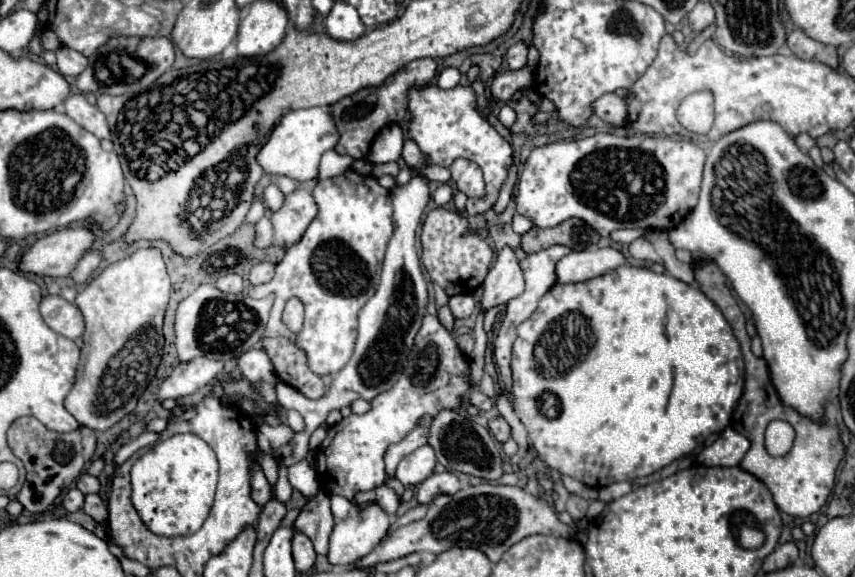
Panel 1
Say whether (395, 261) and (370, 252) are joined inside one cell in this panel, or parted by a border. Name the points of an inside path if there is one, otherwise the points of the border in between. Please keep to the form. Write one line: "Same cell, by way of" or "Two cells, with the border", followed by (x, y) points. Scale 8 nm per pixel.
Two cells, with the border (357, 332), (359, 312), (378, 290), (386, 249), (393, 235), (391, 190)

